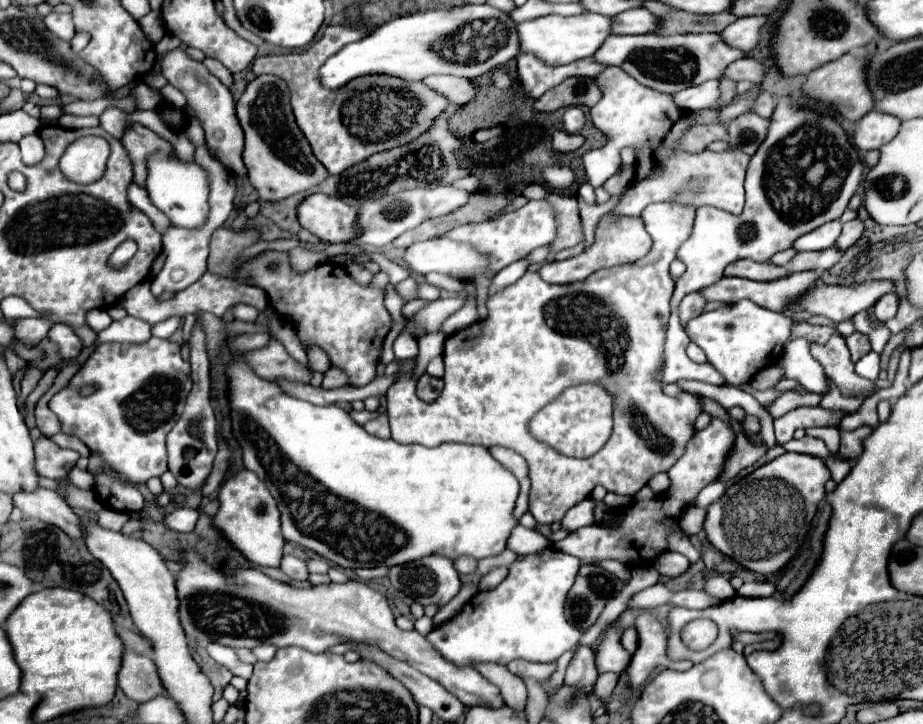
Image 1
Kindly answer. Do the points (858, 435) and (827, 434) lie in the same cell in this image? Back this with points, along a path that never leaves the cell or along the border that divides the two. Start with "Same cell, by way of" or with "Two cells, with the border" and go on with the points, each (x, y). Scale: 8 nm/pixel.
Two cells, with the border (837, 454), (840, 444), (839, 429)

